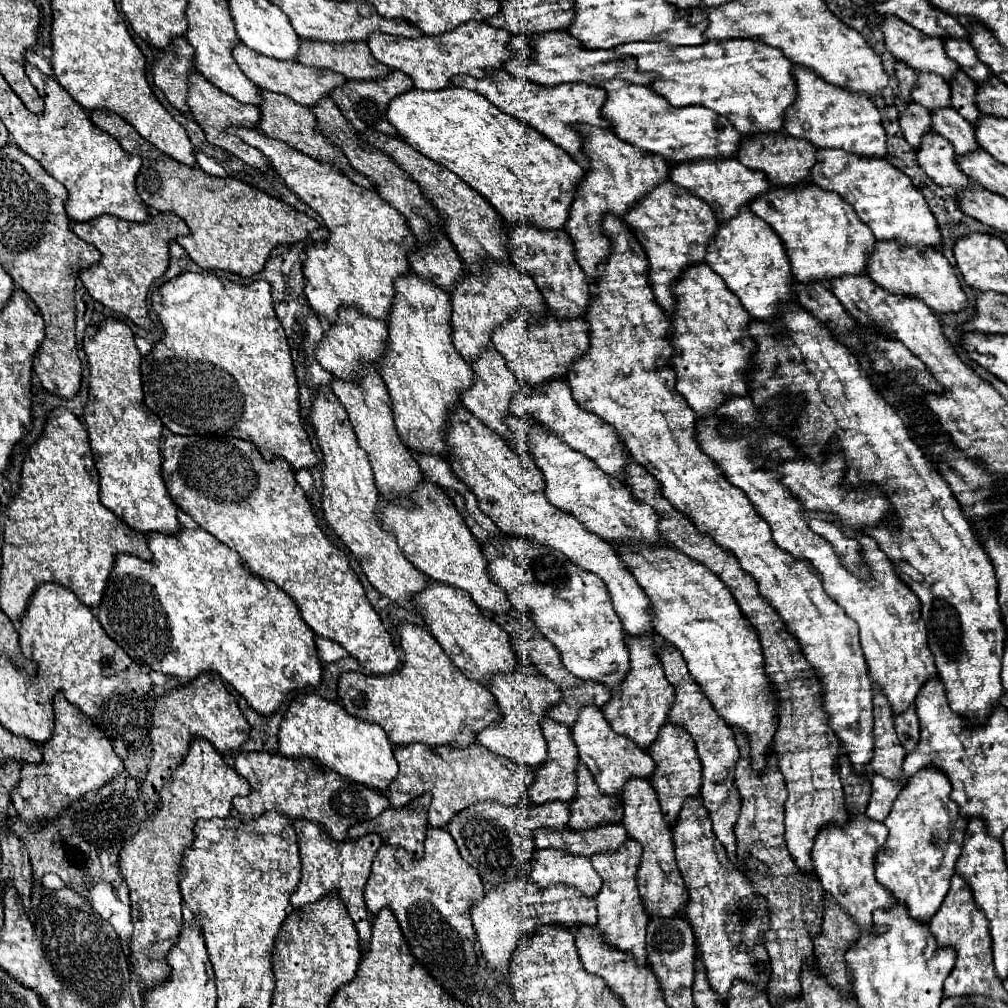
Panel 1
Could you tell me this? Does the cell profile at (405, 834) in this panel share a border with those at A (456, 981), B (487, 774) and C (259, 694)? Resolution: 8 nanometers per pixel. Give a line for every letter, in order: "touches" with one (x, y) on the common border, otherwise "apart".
A: touches (406, 850)
B: touches (417, 798)
C: apart

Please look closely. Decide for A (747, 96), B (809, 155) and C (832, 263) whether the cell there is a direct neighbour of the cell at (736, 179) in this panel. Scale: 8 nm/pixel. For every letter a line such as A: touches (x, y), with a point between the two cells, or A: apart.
A: apart
B: touches (754, 169)
C: touches (759, 197)

